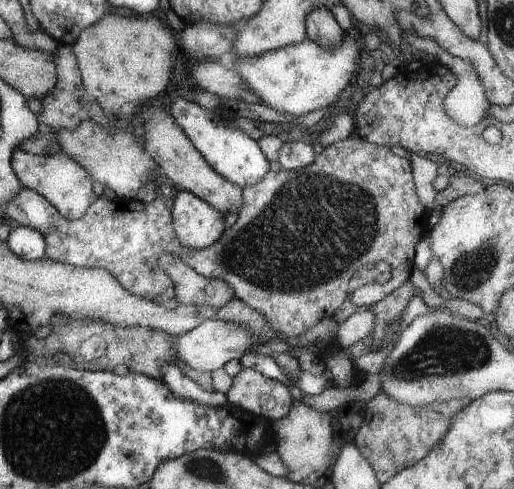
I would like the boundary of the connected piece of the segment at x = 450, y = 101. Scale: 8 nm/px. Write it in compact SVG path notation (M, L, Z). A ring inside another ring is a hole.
M403 30L402 35L412 47L415 47L421 52L433 54L438 62L448 66L457 75L457 84L452 88L452 92L448 94L447 98L445 98L446 113L449 114L454 121L457 121L462 125L472 127L479 124L481 120L483 120L483 117L488 115L488 110L491 104L487 98L485 89L481 84L480 76L477 74L476 67L472 65L472 62L464 58L454 57L444 51L431 39L426 39Z

